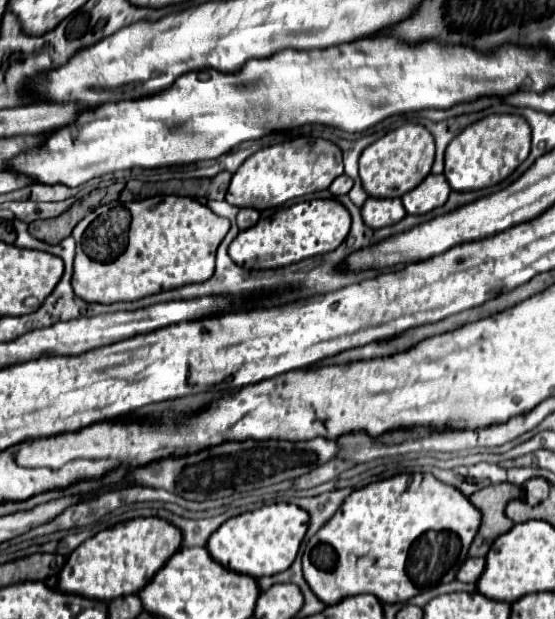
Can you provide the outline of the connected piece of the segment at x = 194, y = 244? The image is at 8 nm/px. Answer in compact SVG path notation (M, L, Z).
M157 195L141 201L131 201L125 207L131 211L131 227L127 247L117 259L111 259L109 255L89 255L85 245L81 243L81 237L77 239L79 247L75 255L75 273L73 273L73 289L77 297L85 299L87 303L105 303L105 305L117 301L137 301L147 295L155 295L175 287L203 283L213 275L215 251L231 227L229 219L215 215L207 205L201 205L191 197L179 195Z

